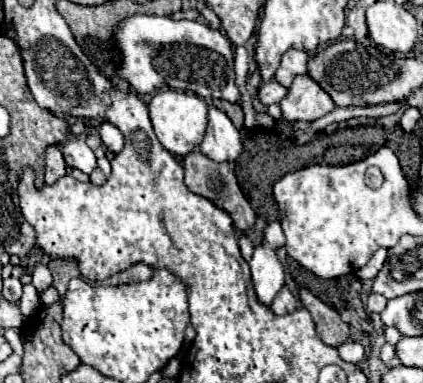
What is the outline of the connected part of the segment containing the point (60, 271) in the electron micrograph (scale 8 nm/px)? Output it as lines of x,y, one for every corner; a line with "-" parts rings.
50,260
48,264
50,272
52,272
52,286
60,292
60,296
64,296
64,292
68,290
68,282
70,278
74,276
80,276
80,270
78,270
78,264
74,260

